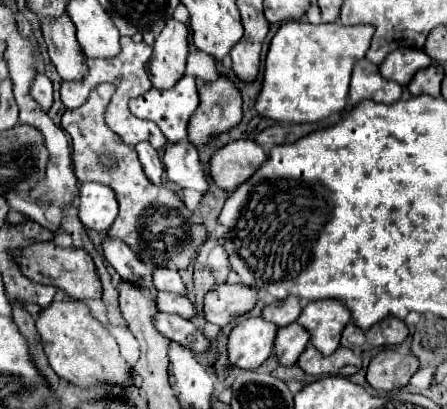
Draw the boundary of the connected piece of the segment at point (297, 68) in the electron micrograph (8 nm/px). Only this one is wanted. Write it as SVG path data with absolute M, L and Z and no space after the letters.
M284 22L276 36L270 42L270 50L264 60L264 80L262 90L256 96L256 112L264 118L272 118L282 124L316 124L330 116L340 114L346 108L348 100L348 86L350 86L350 74L352 66L364 58L370 38L374 34L374 28L368 24L362 26L344 26L340 22L332 24L308 24L308 22Z

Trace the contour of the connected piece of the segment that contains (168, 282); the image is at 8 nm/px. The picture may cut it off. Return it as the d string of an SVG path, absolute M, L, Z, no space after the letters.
M168 266L154 268L152 270L152 282L154 282L156 290L166 290L166 292L174 292L174 294L186 294L186 286L182 284L178 270L170 270Z

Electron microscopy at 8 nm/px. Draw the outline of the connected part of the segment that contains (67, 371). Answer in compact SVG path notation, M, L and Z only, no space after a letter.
M80 300L50 302L46 308L40 310L36 318L36 330L42 338L44 352L48 356L52 370L60 378L80 388L90 388L98 384L110 384L110 386L124 388L124 382L132 372L130 364L120 356L118 344L114 336L110 334L108 326L102 324L90 312L86 302L80 302Z

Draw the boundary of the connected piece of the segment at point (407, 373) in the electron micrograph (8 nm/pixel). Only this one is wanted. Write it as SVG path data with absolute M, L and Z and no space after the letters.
M382 350L368 364L366 380L374 390L380 392L396 390L396 388L404 388L416 370L418 370L418 360L414 354Z

